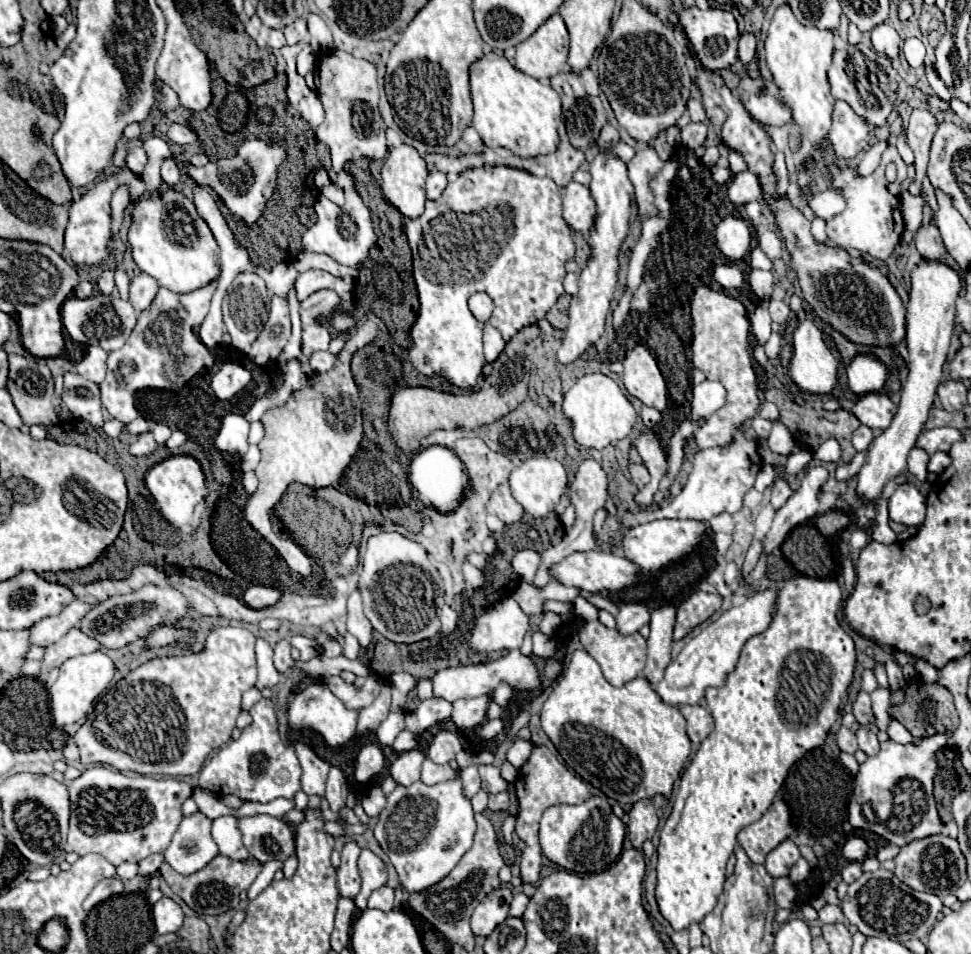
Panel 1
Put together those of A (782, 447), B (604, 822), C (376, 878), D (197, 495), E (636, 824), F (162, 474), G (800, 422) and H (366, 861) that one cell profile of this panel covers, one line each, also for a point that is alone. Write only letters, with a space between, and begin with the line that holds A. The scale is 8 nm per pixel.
A
B
C H
D F
E
G

